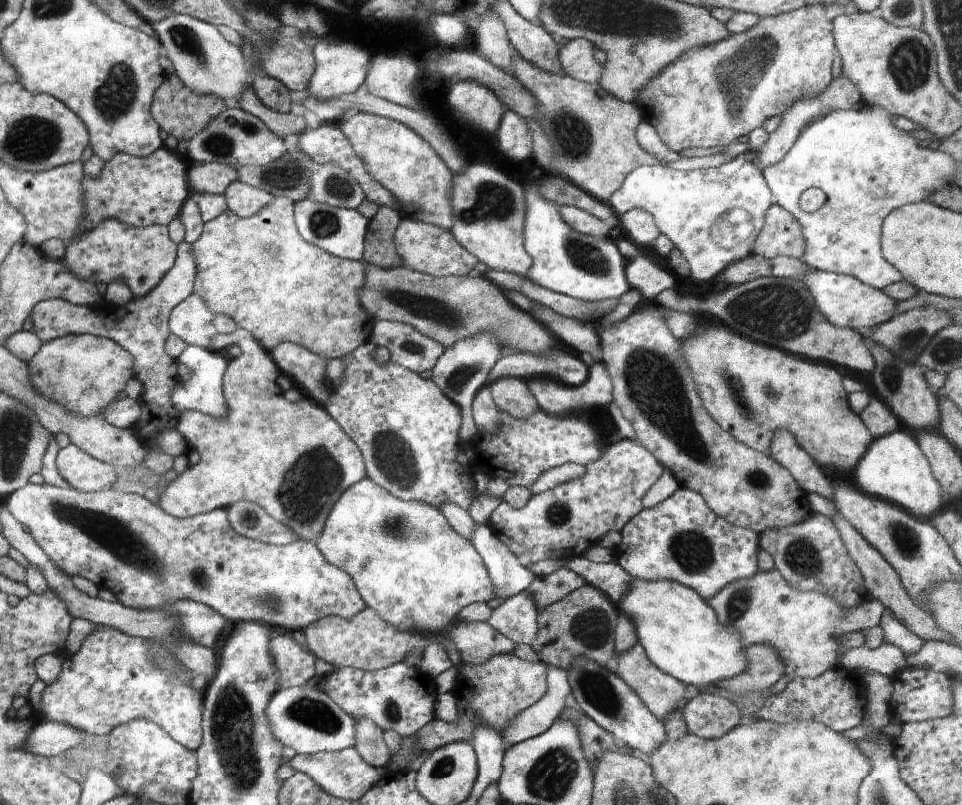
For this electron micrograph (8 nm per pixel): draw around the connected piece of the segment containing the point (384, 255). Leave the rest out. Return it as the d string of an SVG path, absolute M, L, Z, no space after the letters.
M380 206L378 213L369 220L363 261L380 269L401 267L401 257L397 256L393 237L402 216L390 206Z

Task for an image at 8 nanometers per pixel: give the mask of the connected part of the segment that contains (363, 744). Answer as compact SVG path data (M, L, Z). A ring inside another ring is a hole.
M369 719L356 721L357 742L355 748L362 759L374 767L386 767L391 760L383 738L383 731L378 729Z

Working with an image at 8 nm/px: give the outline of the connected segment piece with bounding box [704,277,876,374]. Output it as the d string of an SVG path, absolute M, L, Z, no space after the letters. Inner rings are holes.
M763 277L740 286L726 286L724 292L704 300L704 312L720 318L726 328L742 337L809 361L834 364L871 374L876 363L862 334L829 324L820 314L807 289L798 279Z

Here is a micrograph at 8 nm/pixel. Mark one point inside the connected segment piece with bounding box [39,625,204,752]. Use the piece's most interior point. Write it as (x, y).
(113, 679)

